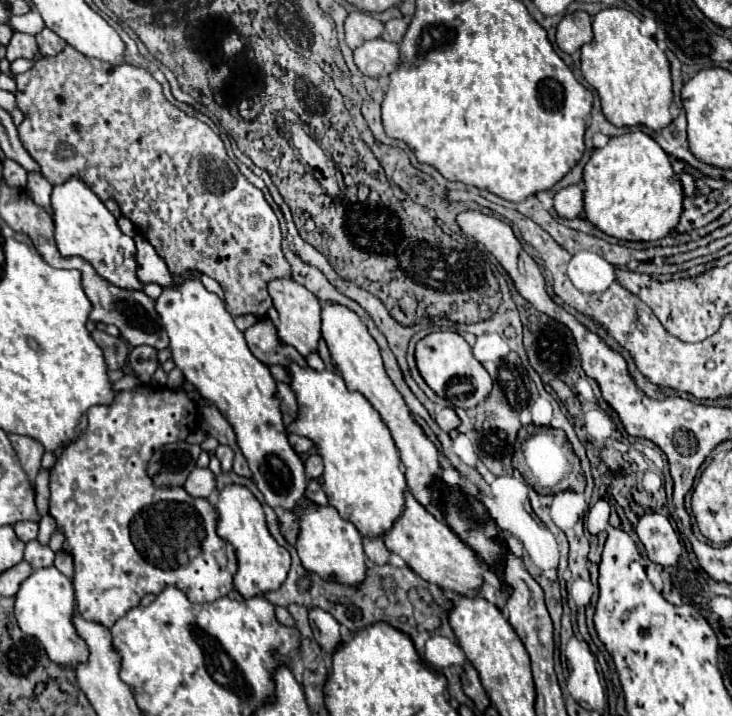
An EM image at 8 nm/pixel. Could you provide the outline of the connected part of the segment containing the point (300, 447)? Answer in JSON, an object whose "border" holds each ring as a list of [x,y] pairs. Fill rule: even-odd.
{"border":[[[290,434],[288,440],[290,440],[292,448],[294,448],[298,454],[306,454],[306,452],[310,452],[312,446],[314,446],[314,442],[312,442],[310,438],[306,438],[306,436],[298,436],[298,434]]]}

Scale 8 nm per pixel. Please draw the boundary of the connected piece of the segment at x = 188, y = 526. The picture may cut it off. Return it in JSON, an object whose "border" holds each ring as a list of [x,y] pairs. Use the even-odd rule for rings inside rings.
{"border":[[[140,386],[136,390],[130,392],[120,392],[114,400],[112,406],[94,406],[88,410],[88,430],[70,446],[64,448],[64,452],[60,454],[60,458],[54,462],[52,470],[50,470],[50,516],[56,520],[56,532],[64,534],[64,546],[66,552],[72,554],[74,560],[74,590],[76,590],[76,604],[78,604],[78,612],[84,620],[94,620],[96,624],[102,624],[106,628],[112,628],[114,622],[118,618],[122,618],[130,608],[138,606],[140,598],[144,594],[160,594],[166,586],[176,586],[178,590],[186,592],[190,602],[214,602],[222,596],[226,596],[232,590],[232,578],[238,570],[238,562],[236,562],[236,552],[234,546],[226,540],[222,540],[216,534],[216,524],[218,524],[218,516],[214,516],[214,506],[204,500],[204,498],[194,498],[190,496],[186,490],[182,490],[180,486],[162,490],[158,488],[150,476],[146,474],[146,464],[150,460],[150,456],[162,448],[164,444],[172,444],[178,438],[186,438],[188,436],[188,406],[194,406],[192,400],[184,394],[184,392],[174,392],[170,388],[162,388],[162,386]],[[216,554],[222,554],[224,560],[218,562]]]}

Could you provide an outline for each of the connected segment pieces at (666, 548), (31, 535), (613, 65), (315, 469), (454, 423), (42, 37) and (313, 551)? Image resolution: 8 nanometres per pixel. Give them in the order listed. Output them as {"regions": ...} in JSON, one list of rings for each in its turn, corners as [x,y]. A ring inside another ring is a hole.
{"regions":[[[[646,514],[638,520],[636,534],[646,548],[646,554],[652,562],[662,566],[672,566],[678,562],[682,553],[682,544],[670,520],[662,514]]],[[[30,520],[28,522],[20,522],[20,524],[14,524],[14,530],[16,530],[16,536],[24,544],[36,540],[36,536],[38,536],[38,524],[36,522],[30,522]]],[[[624,8],[600,10],[592,20],[592,30],[594,30],[594,40],[588,46],[582,46],[580,50],[582,76],[598,92],[606,118],[620,128],[622,126],[646,126],[650,130],[666,128],[666,124],[670,124],[672,120],[668,112],[668,106],[672,104],[672,78],[670,78],[670,62],[664,50],[658,48],[654,38],[644,36],[643,24],[640,27],[640,20],[630,10]]],[[[310,452],[308,458],[304,460],[306,466],[306,476],[308,478],[320,478],[324,468],[322,468],[322,456],[318,456],[318,452]]],[[[440,408],[440,410],[438,410],[438,414],[436,414],[436,424],[438,424],[442,430],[450,432],[450,430],[458,428],[460,418],[456,416],[456,412],[454,412],[452,408]]],[[[44,28],[40,34],[36,34],[36,42],[38,42],[42,56],[56,56],[66,46],[66,42],[56,32],[52,32],[50,28]]],[[[304,498],[294,512],[298,512],[300,516],[300,536],[296,542],[296,550],[302,560],[302,566],[318,576],[326,576],[326,580],[338,580],[338,584],[350,584],[350,586],[362,584],[362,580],[366,580],[368,566],[366,566],[366,554],[362,548],[362,536],[354,528],[354,524],[342,520],[332,506],[316,506],[316,504],[310,504],[308,498]]]]}

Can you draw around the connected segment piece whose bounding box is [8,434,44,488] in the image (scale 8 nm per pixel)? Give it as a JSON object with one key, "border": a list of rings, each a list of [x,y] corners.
{"border":[[[10,434],[8,438],[12,442],[12,448],[14,448],[14,452],[16,452],[16,456],[18,456],[18,460],[20,460],[20,464],[22,464],[22,468],[24,468],[28,480],[30,480],[30,484],[32,484],[32,488],[34,488],[36,486],[34,480],[36,480],[36,476],[40,472],[40,460],[42,460],[44,448],[36,440],[32,440],[28,436]]]}

